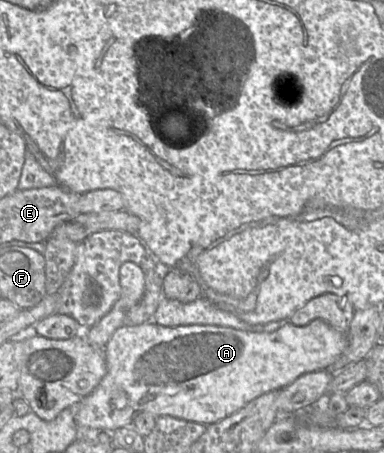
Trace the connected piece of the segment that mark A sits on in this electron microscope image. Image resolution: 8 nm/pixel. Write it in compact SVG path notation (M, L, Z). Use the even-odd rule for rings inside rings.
M315 319L312 322L308 323L306 326L295 326L289 321L286 321L281 328L271 333L251 332L237 330L232 327L222 327L214 325L181 325L177 327L166 327L158 325L153 321L136 326L122 325L112 334L108 343L104 347L107 365L107 372L105 376L102 378L97 387L78 405L76 405L74 419L81 431L104 430L113 432L114 430L121 427L133 426L135 417L143 412L151 413L156 417L169 415L178 419L201 423L207 426L232 415L233 413L243 408L250 401L263 394L280 390L288 386L297 378L306 373L328 370L331 365L337 360L337 358L342 354L346 347L346 343L346 334L335 330L321 319Z

